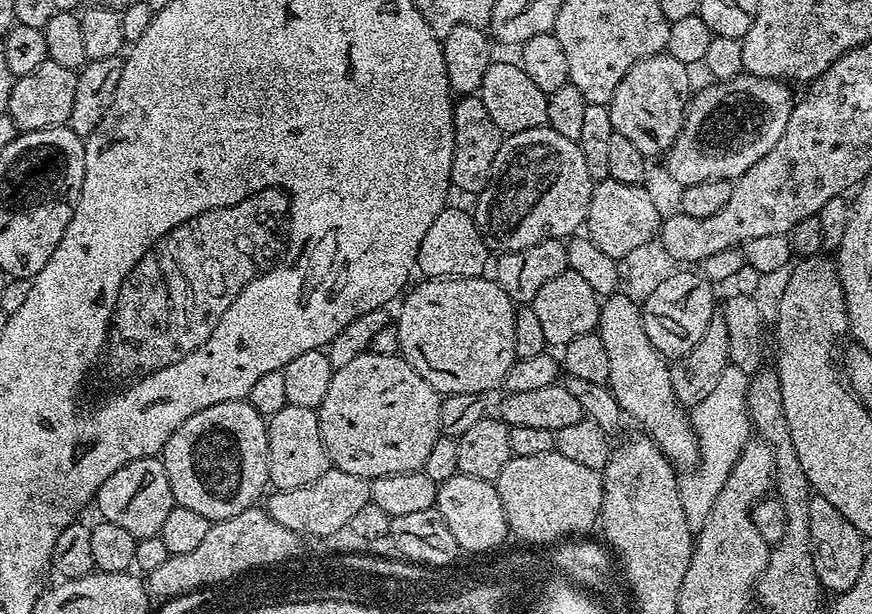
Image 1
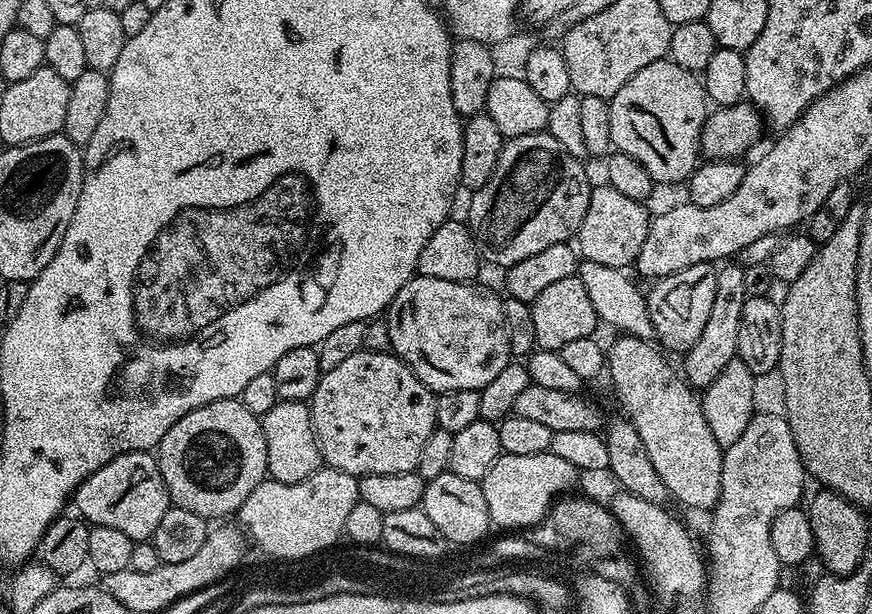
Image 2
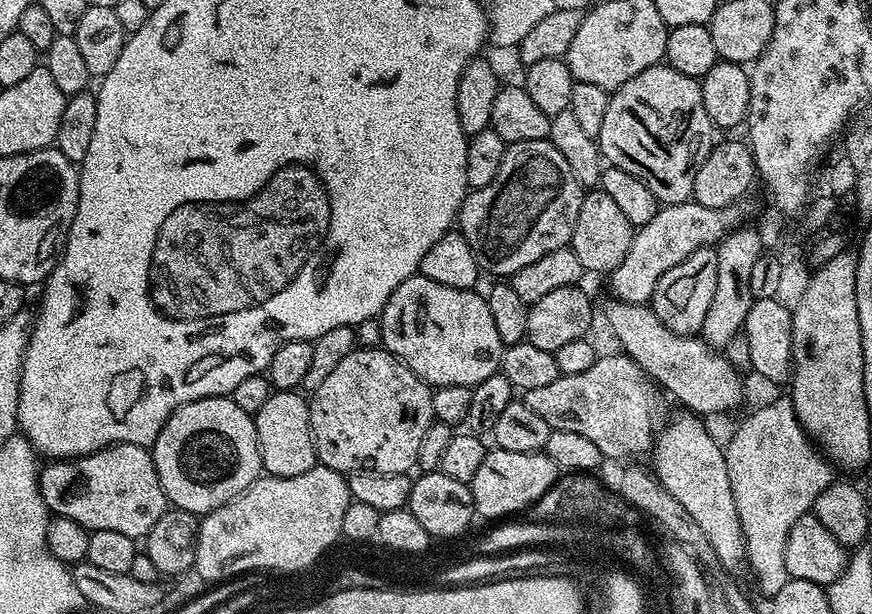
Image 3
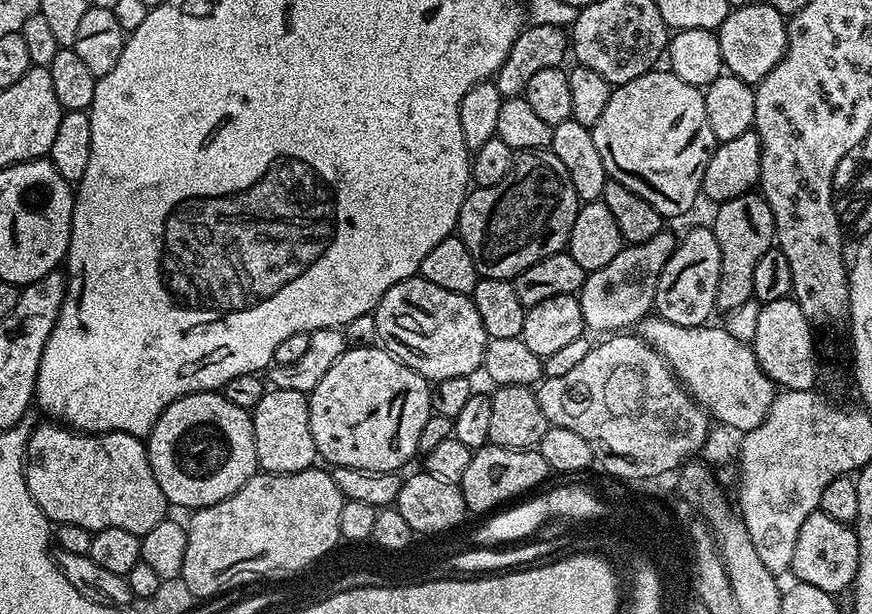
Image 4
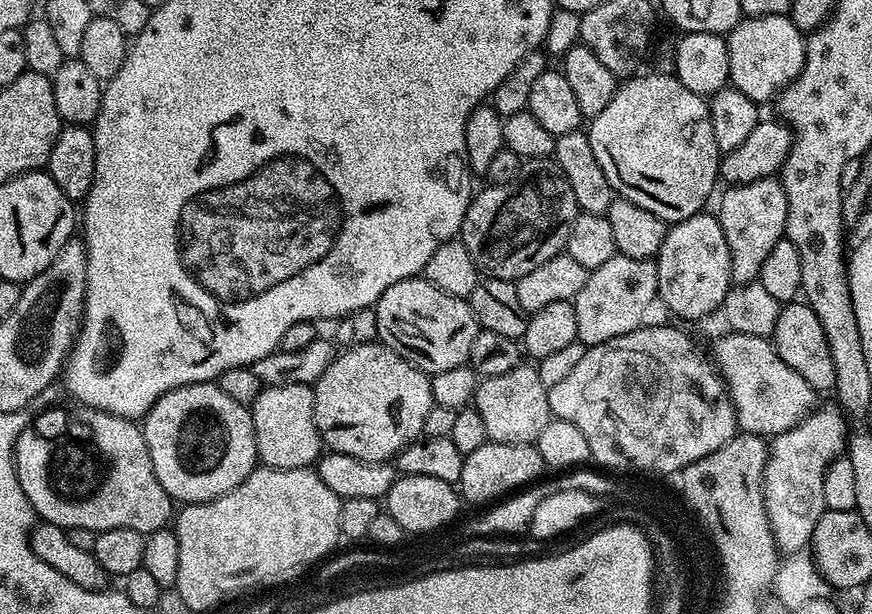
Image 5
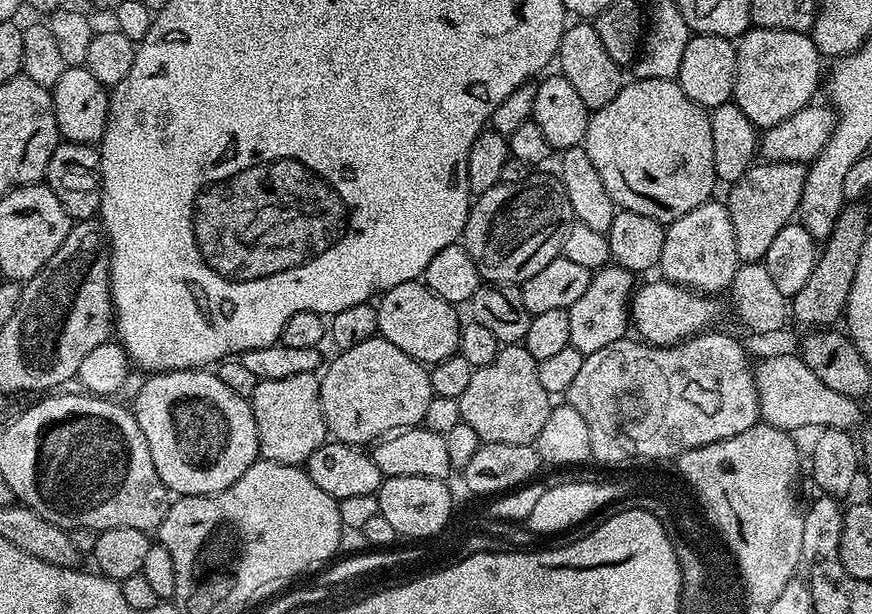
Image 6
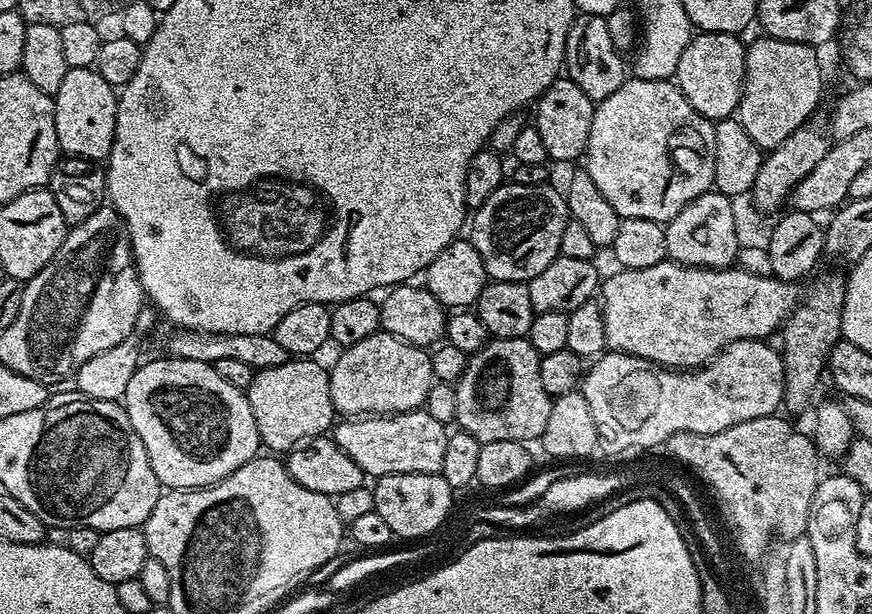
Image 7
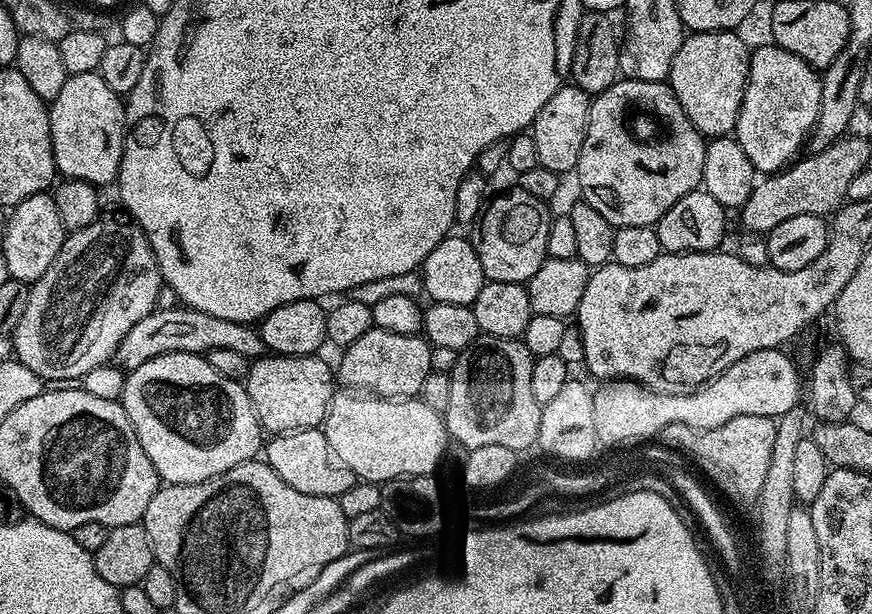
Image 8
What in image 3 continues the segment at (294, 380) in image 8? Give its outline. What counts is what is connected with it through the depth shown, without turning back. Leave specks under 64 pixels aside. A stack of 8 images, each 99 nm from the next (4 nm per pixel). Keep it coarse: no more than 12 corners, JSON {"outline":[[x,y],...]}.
{"outline":[[276,390],[254,419],[260,466],[294,478],[316,467],[309,401]]}

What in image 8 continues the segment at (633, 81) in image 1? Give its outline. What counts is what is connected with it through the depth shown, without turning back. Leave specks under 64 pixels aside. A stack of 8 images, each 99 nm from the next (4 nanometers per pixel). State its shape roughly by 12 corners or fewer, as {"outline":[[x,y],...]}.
{"outline":[[667,83],[599,93],[574,177],[613,226],[701,187],[705,137]]}

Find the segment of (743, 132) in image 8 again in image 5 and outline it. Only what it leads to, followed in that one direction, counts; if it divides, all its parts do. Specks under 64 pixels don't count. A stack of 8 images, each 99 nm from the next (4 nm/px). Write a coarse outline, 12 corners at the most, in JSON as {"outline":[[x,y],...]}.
{"outline":[[791,15],[727,33],[731,87],[775,101],[804,65]]}

